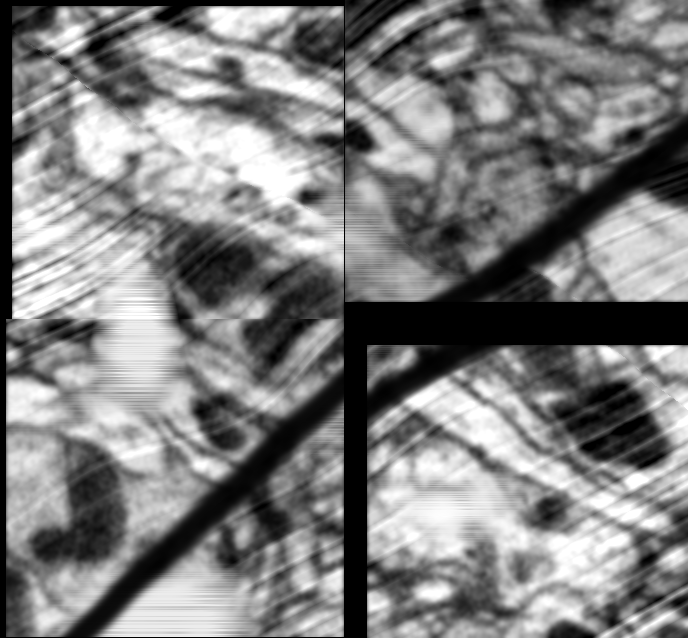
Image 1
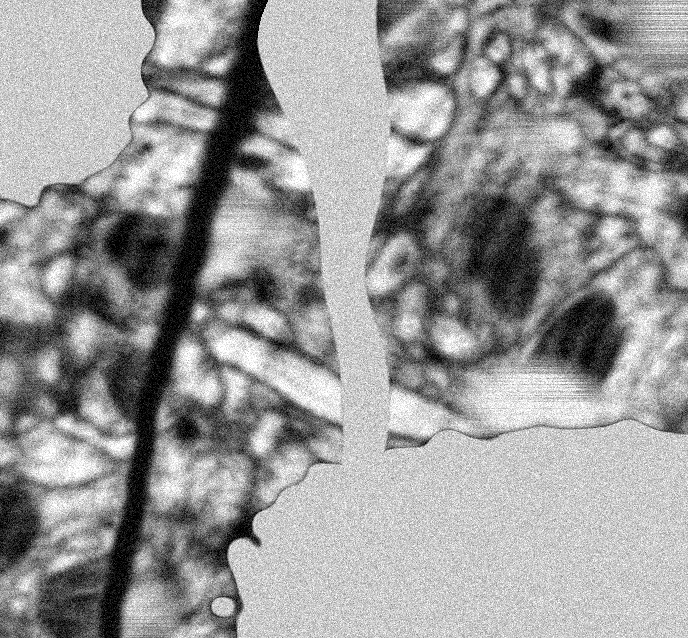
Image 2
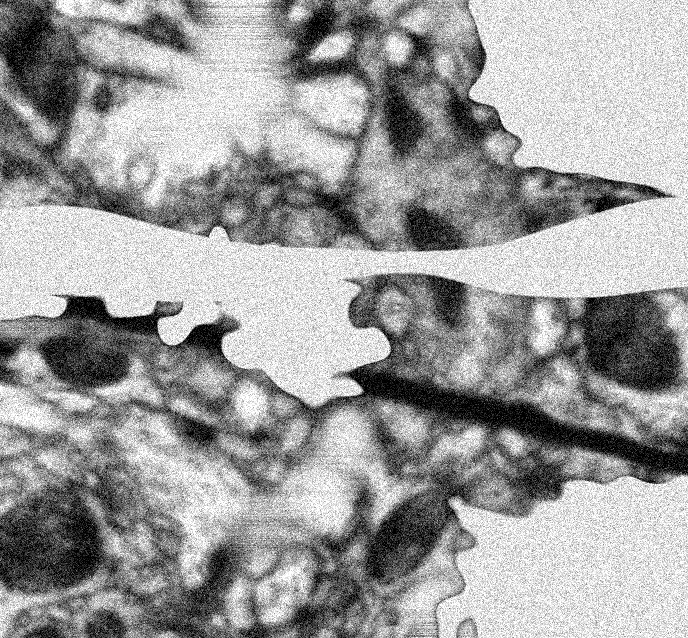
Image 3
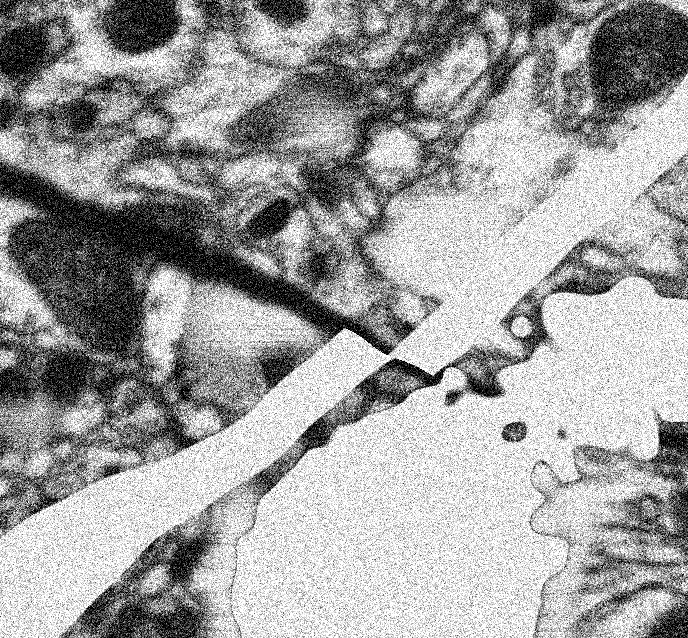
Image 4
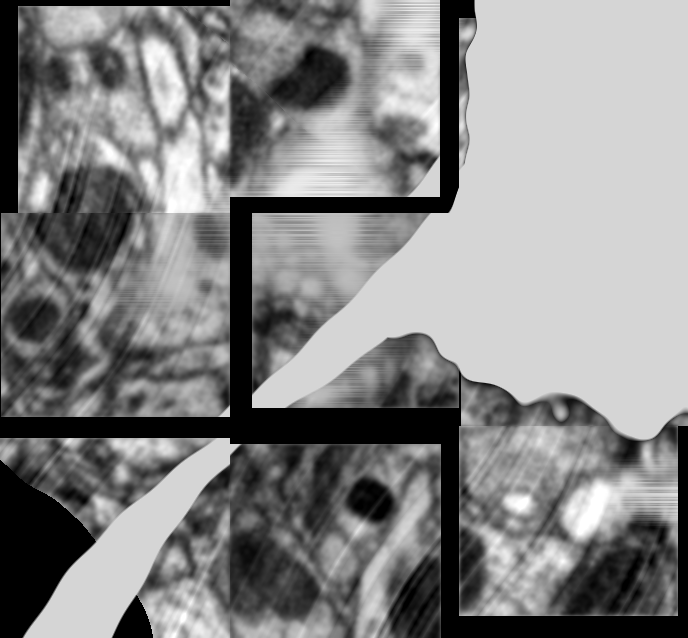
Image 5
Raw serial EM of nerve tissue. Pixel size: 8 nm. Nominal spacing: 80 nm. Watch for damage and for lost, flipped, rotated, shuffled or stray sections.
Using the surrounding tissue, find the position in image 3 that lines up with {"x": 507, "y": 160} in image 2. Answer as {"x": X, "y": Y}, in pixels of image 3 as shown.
{"x": 446, "y": 175}

